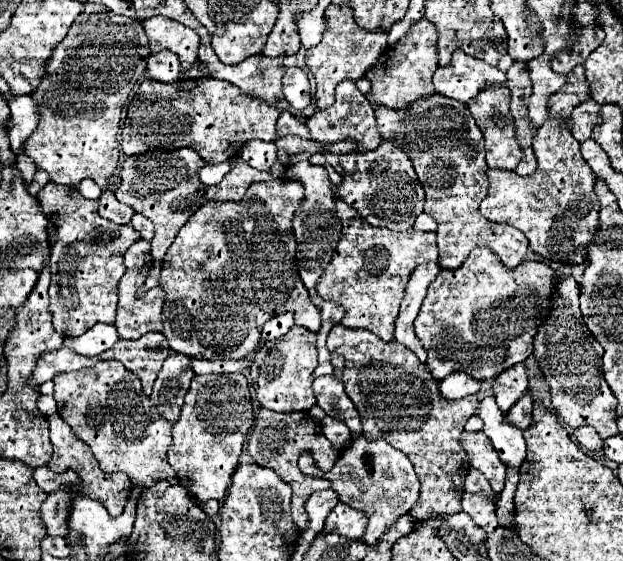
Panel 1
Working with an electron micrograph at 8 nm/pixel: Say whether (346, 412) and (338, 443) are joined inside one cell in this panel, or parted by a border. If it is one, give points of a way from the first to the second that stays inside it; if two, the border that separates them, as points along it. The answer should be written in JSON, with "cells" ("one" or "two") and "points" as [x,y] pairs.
{"cells":"two","points":[[327,415],[333,416],[334,418],[340,419],[342,422],[344,422],[344,424],[349,428],[349,433],[351,434],[352,440]]}

